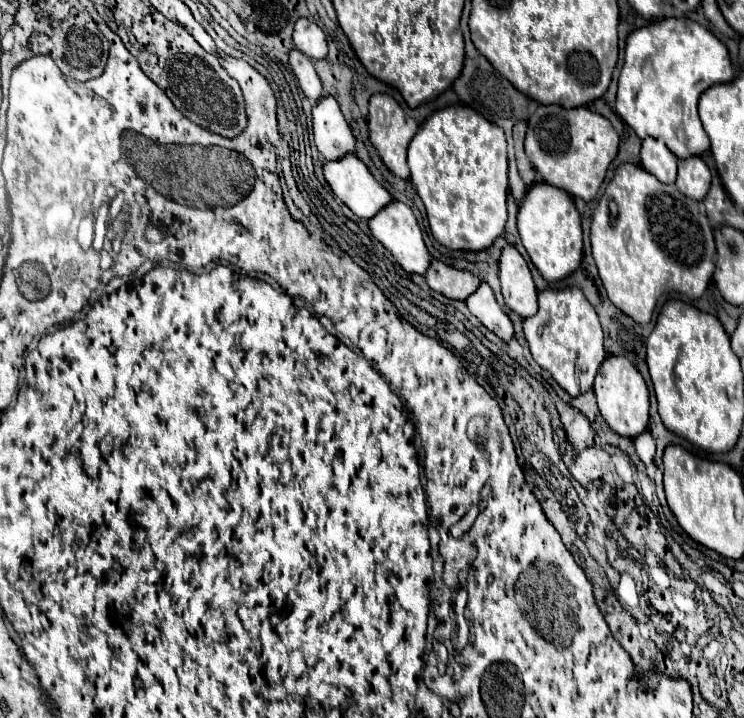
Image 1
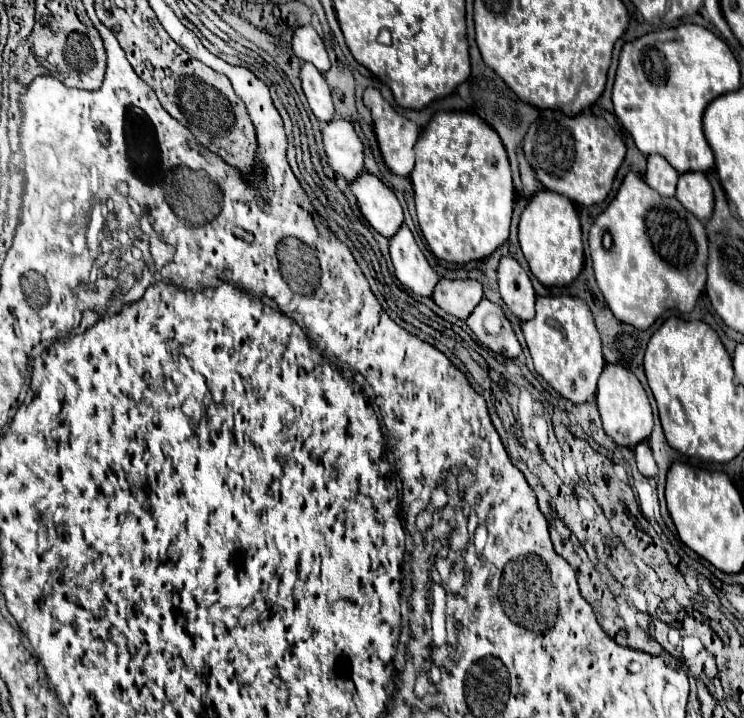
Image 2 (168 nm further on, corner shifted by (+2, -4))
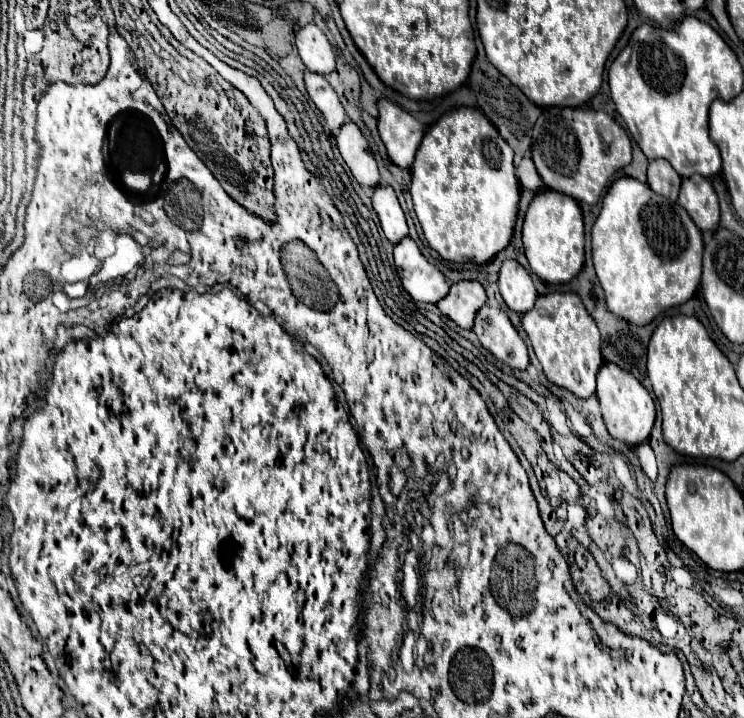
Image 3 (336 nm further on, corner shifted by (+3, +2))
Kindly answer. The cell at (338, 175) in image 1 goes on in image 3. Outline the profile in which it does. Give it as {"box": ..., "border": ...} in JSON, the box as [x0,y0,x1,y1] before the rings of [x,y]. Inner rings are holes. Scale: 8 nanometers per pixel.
{"box":[371,185,407,245],"border":[[[379,185],[373,189],[371,201],[373,201],[373,209],[379,215],[381,229],[385,233],[385,237],[393,245],[399,243],[401,239],[405,239],[407,237],[407,223],[405,223],[405,215],[403,215],[403,209],[399,205],[395,191],[391,187]]]}

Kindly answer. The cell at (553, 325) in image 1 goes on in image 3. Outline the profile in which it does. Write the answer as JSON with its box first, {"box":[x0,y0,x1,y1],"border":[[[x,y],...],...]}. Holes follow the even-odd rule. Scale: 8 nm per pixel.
{"box":[523,293,603,399],"border":[[[577,293],[541,295],[535,307],[523,315],[523,329],[551,383],[581,399],[595,395],[595,375],[603,365],[601,335]]]}

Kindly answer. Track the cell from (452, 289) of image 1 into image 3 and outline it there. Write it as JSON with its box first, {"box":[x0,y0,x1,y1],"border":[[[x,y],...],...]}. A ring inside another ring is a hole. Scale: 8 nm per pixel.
{"box":[437,281,487,329],"border":[[[459,281],[451,285],[447,297],[443,297],[437,307],[439,311],[455,321],[463,329],[473,329],[477,311],[487,303],[485,289],[479,281]]]}

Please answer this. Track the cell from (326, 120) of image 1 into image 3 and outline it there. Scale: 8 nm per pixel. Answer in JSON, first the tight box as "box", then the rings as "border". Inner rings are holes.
{"box":[337,123,379,189],"border":[[[345,123],[341,127],[337,137],[337,147],[341,151],[341,157],[349,165],[353,177],[363,187],[373,189],[379,185],[377,161],[373,159],[373,153],[369,153],[369,143],[355,123]]]}

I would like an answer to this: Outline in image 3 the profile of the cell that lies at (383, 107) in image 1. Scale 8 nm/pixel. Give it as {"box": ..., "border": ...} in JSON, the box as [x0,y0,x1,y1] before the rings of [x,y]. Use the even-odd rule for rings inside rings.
{"box":[379,99,425,169],"border":[[[387,99],[379,101],[379,135],[395,165],[403,169],[413,165],[423,133],[425,127],[413,115]]]}

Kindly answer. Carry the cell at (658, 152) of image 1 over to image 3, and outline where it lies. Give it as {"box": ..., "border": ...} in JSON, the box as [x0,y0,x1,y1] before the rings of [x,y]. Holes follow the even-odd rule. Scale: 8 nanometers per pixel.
{"box":[647,159,681,201],"border":[[[665,159],[651,161],[649,171],[647,171],[647,183],[657,195],[663,195],[669,201],[677,201],[681,177],[669,165],[669,161],[665,161]]]}

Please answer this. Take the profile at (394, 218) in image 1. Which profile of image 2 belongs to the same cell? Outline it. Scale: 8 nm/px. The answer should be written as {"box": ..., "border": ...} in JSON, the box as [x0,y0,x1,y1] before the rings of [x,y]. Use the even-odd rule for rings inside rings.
{"box":[388,223,440,297],"border":[[[404,223],[396,231],[396,235],[388,239],[388,243],[390,243],[390,257],[394,263],[396,279],[404,285],[404,289],[422,297],[430,297],[440,277],[426,261],[408,225]]]}

